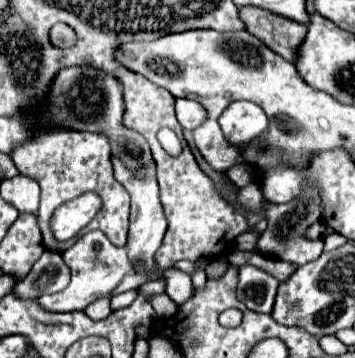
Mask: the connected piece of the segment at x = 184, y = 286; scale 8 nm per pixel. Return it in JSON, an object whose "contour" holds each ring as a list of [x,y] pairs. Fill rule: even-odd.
{"contour":[[[166,268],[166,270],[162,270],[162,280],[166,282],[166,294],[176,304],[182,304],[190,298],[190,294],[192,294],[190,274],[186,274],[178,268]]]}

